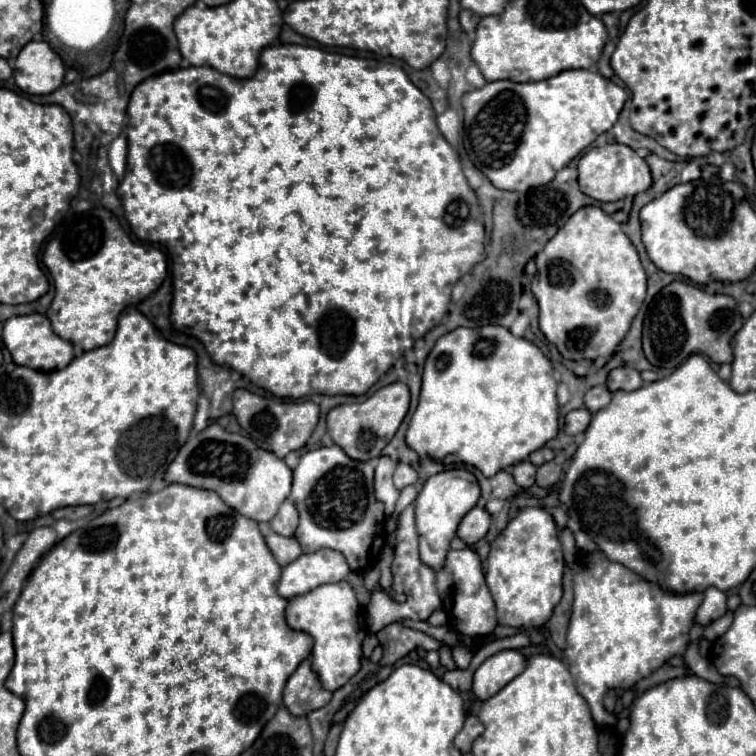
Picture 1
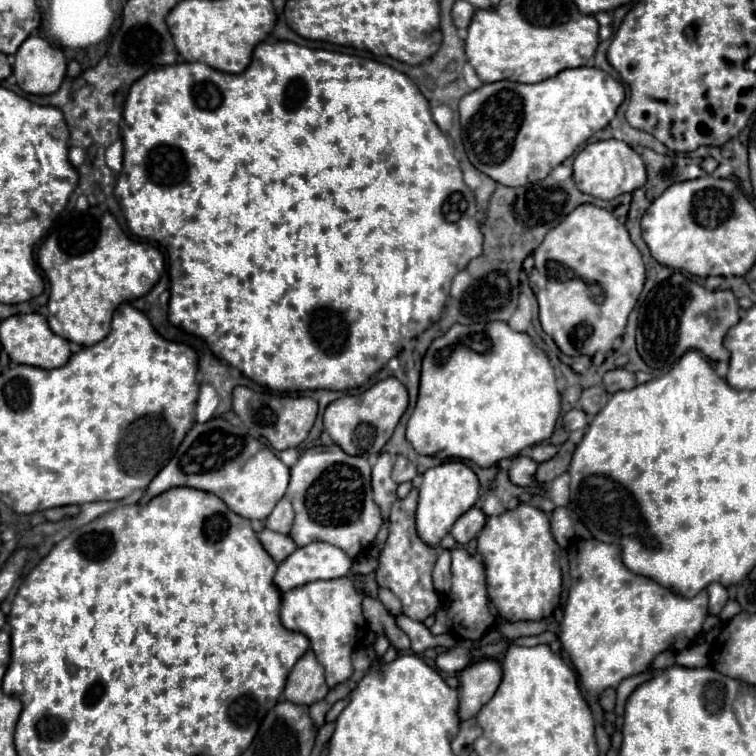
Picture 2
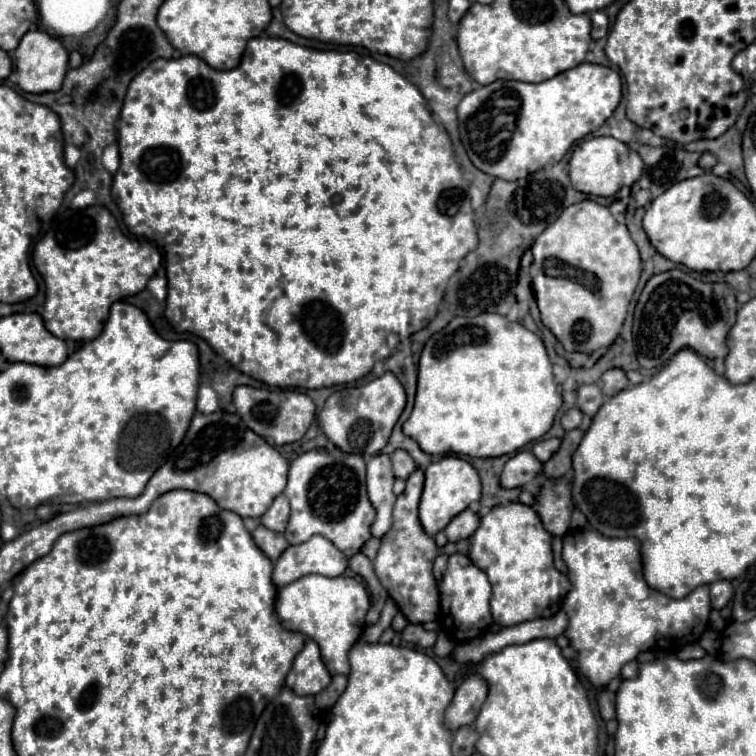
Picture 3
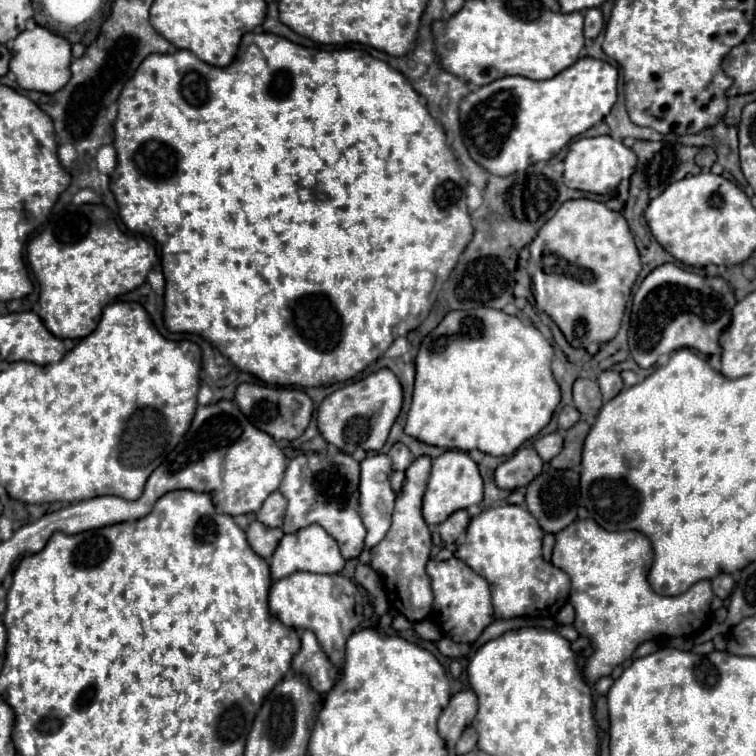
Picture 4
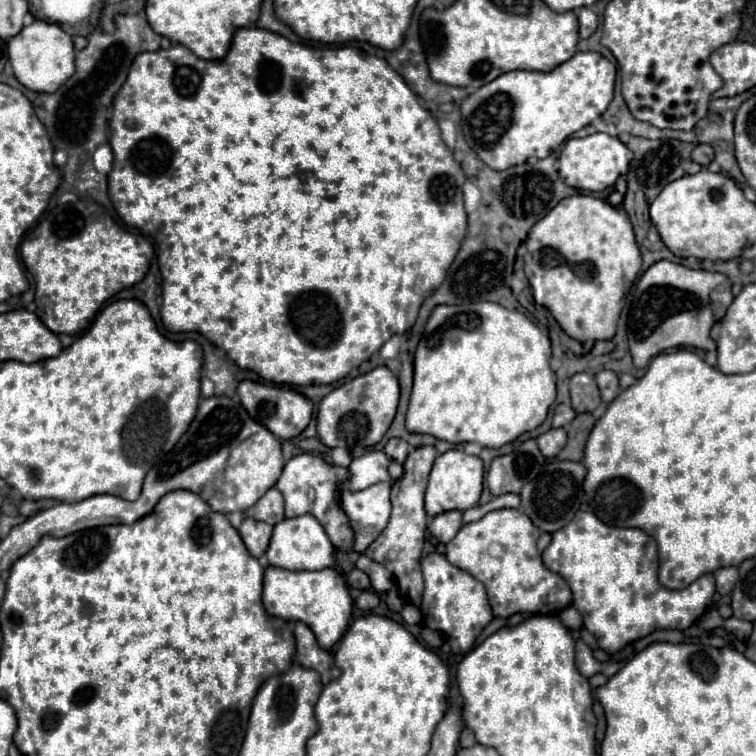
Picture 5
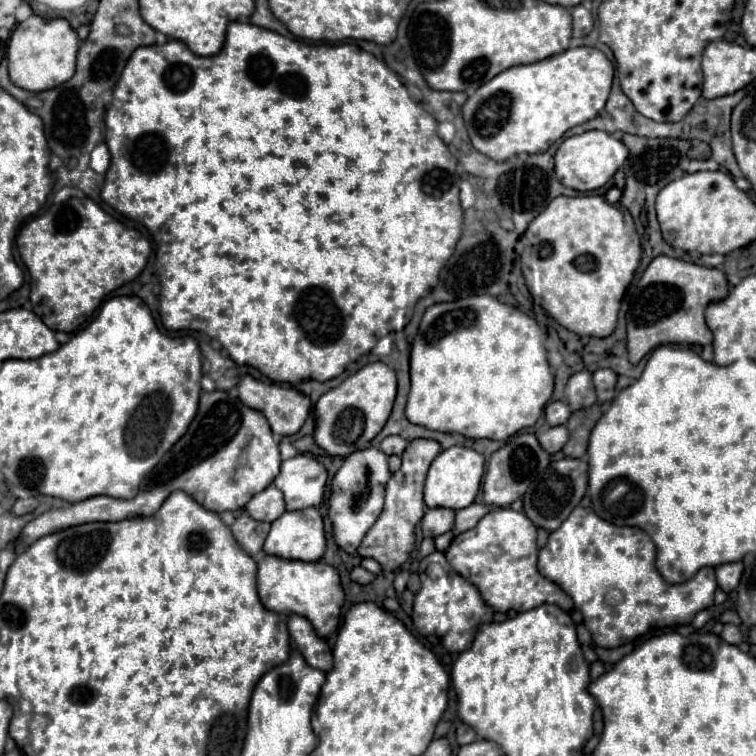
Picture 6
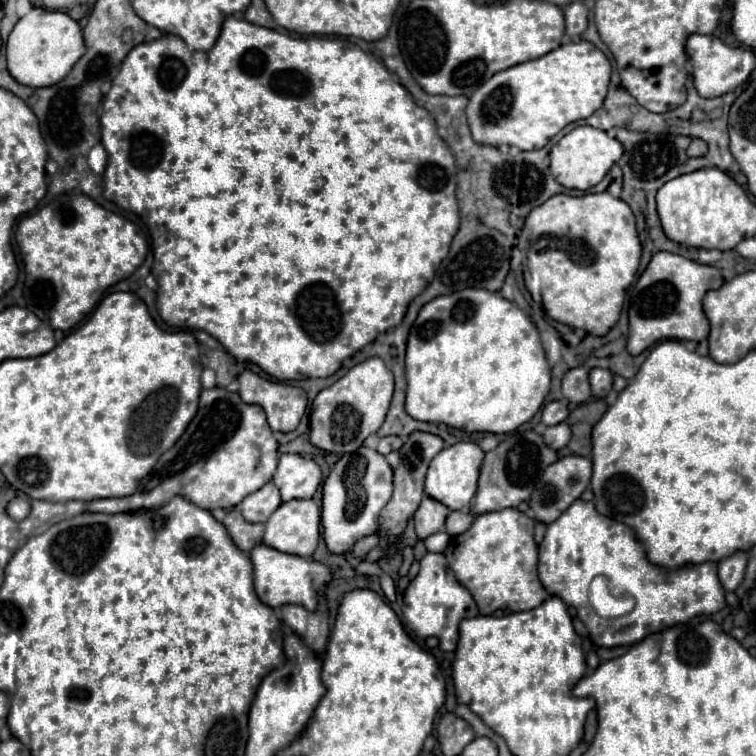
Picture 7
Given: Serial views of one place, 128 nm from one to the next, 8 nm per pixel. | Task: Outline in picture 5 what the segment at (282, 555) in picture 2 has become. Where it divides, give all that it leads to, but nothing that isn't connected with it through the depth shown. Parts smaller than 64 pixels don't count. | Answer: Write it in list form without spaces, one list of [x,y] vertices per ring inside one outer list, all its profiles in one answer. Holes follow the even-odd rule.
[[[246,518],[242,522],[242,526],[238,528],[248,552],[256,558],[264,556],[266,550],[268,550],[268,544],[270,544],[270,538],[272,538],[272,530],[274,526],[266,524],[266,522],[258,522],[254,518]]]

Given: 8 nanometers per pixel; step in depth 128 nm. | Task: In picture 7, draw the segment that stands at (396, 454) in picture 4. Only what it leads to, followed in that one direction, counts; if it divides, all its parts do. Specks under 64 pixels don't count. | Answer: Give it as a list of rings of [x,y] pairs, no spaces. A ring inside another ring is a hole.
[[[384,436],[382,440],[380,440],[380,444],[378,444],[378,452],[380,454],[390,454],[392,450],[400,450],[402,448],[402,438],[398,438],[398,436]]]

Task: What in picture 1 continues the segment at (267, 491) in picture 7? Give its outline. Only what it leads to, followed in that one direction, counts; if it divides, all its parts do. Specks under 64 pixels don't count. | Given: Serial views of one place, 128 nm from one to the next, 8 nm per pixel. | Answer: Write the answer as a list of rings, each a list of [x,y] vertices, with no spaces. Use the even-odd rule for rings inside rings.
[[[286,500],[280,506],[278,514],[270,522],[270,528],[280,536],[294,536],[294,532],[298,528],[298,512],[296,512],[296,506],[292,500]]]

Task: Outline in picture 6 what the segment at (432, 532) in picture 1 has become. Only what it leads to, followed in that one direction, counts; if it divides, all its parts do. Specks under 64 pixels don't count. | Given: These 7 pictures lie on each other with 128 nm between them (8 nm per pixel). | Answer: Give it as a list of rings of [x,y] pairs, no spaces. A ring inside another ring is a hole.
[[[452,446],[448,450],[442,450],[432,462],[426,476],[426,488],[424,488],[426,506],[450,508],[450,510],[462,510],[470,506],[480,490],[482,474],[484,474],[484,456],[480,452],[464,446]]]

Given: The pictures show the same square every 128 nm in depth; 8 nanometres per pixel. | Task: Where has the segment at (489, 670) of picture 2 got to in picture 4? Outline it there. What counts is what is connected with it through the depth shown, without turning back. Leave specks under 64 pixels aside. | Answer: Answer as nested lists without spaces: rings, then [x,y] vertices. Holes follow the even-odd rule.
[[[470,688],[452,696],[450,704],[444,708],[442,716],[438,718],[438,732],[446,740],[448,748],[454,748],[464,728],[472,724],[476,716],[476,708],[478,708],[476,692]]]

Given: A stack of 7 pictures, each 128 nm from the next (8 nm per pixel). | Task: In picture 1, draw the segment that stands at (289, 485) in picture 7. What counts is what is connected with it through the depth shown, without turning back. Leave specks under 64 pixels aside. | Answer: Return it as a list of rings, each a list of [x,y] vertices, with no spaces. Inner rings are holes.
[[[336,444],[328,448],[324,446],[324,448],[310,450],[300,458],[300,464],[294,470],[292,500],[300,514],[300,526],[296,530],[296,540],[300,542],[306,554],[322,550],[322,548],[338,550],[344,554],[352,572],[362,572],[376,564],[380,550],[384,546],[384,530],[382,530],[384,504],[380,504],[380,500],[376,500],[374,496],[372,478],[374,478],[374,466],[370,462],[358,462],[358,460],[348,458],[344,450]]]

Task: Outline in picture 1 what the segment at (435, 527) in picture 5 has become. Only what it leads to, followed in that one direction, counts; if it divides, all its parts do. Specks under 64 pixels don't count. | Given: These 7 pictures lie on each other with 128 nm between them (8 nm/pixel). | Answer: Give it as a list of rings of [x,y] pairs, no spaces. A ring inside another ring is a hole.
[[[474,506],[460,522],[458,538],[462,538],[468,546],[472,546],[488,534],[490,526],[492,526],[492,516],[482,506]]]

